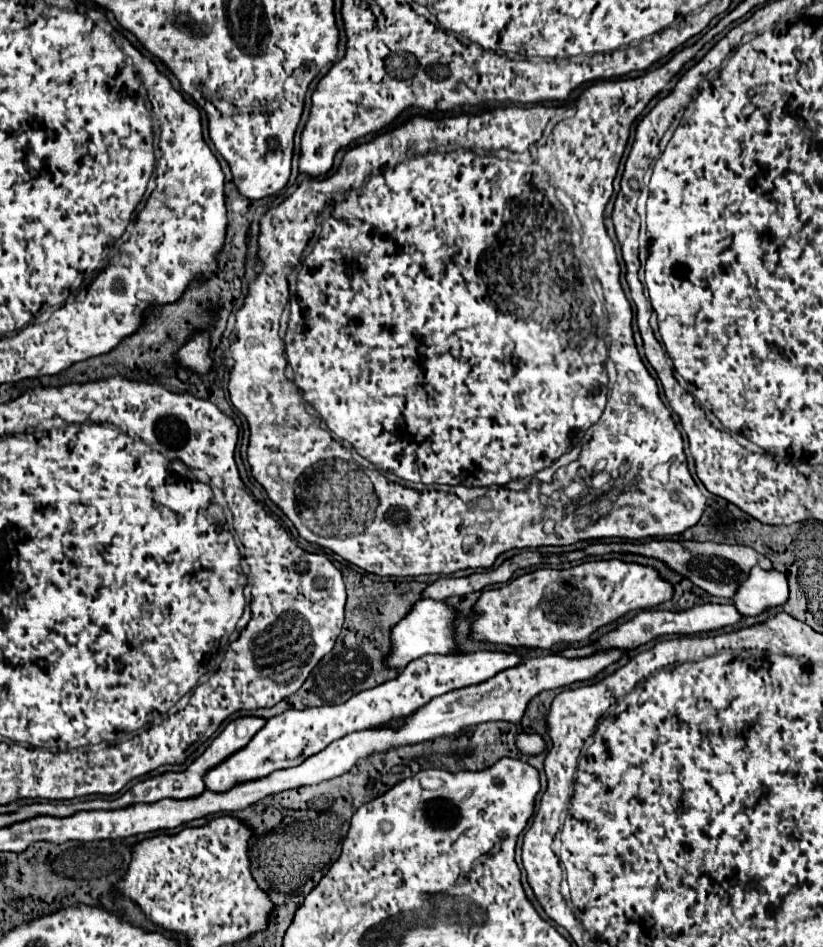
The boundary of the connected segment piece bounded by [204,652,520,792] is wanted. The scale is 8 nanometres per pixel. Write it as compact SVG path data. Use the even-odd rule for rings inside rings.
M474 652L474 654L460 654L460 656L422 656L412 660L394 680L388 680L376 688L362 690L354 694L348 702L336 706L320 706L320 708L306 708L306 710L286 710L280 716L274 716L266 722L266 726L256 732L256 736L236 754L204 772L206 788L214 792L226 792L238 782L258 780L268 776L274 770L292 768L302 764L308 756L324 750L330 742L368 728L378 728L394 718L404 718L412 714L416 708L430 702L434 696L446 694L454 688L478 684L480 680L488 680L496 672L512 668L520 662L516 654L506 652Z

